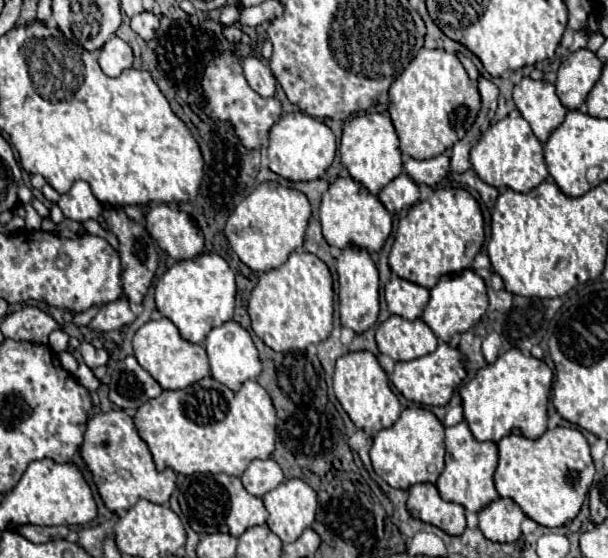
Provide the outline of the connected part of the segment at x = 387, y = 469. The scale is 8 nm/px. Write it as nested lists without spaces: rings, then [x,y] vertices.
[[[405,408],[401,418],[387,430],[381,430],[373,438],[371,446],[371,462],[377,476],[381,476],[391,488],[409,490],[413,484],[435,484],[443,472],[443,456],[445,456],[445,428],[435,418],[433,412],[425,408]]]

